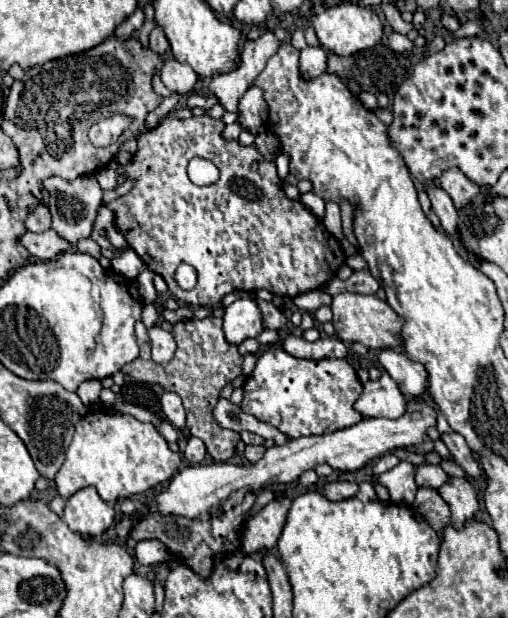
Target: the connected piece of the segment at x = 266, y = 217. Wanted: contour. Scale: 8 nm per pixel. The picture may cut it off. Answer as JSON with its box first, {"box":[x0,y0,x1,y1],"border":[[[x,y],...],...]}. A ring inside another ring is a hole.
{"box":[107,116,345,308],"border":[[[191,116],[185,120],[165,118],[157,128],[141,134],[137,154],[125,166],[125,178],[135,184],[125,196],[107,204],[107,208],[115,214],[117,230],[125,236],[127,244],[141,256],[149,270],[165,278],[171,294],[195,308],[219,306],[223,296],[233,290],[255,292],[265,288],[275,296],[295,298],[303,292],[325,286],[345,260],[341,244],[337,246],[333,234],[309,208],[285,196],[283,180],[277,176],[275,162],[265,160],[255,146],[241,146],[237,140],[225,140],[223,128],[223,120],[215,120],[211,116]],[[195,156],[217,164],[221,178],[215,184],[201,188],[187,178],[187,164]],[[183,262],[197,270],[199,282],[193,290],[183,290],[175,282],[175,270]]]}

